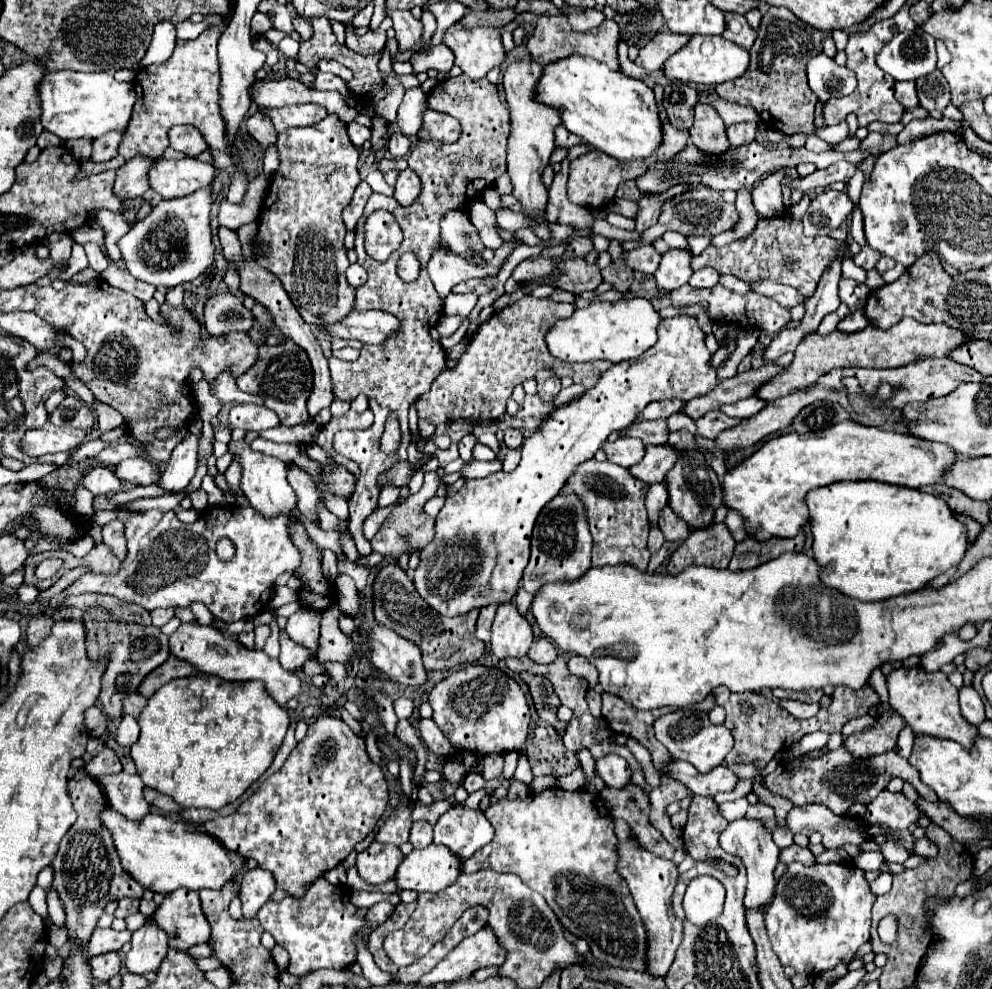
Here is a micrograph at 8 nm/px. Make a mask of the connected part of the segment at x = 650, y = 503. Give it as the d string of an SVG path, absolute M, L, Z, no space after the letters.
M652 484L646 492L646 510L648 510L648 520L650 524L658 522L658 516L662 512L662 508L668 502L668 494L666 494L666 486L660 484Z

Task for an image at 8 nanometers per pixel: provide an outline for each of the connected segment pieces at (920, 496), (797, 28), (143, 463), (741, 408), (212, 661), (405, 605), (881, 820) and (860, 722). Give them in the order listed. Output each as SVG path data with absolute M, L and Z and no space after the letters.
M862 480L814 488L806 494L804 502L808 506L808 522L812 530L812 556L820 566L822 584L862 602L886 600L898 594L922 590L926 582L948 568L958 566L966 552L966 526L956 520L942 498L932 494Z
M768 8L762 16L762 24L758 28L758 38L750 48L750 66L742 78L722 82L714 90L728 102L752 106L758 110L762 122L784 134L806 134L805 147L813 152L832 150L834 147L819 138L814 132L814 108L816 94L808 88L806 82L806 64L810 58L822 52L822 40L828 38L830 32L820 32L800 18L796 18L788 8Z
M136 456L136 458L128 458L128 460L120 462L114 468L114 474L118 474L118 478L124 482L148 486L148 484L156 484L160 470L156 468L156 464L152 464L144 456Z
M754 396L754 398L746 398L746 400L742 400L742 402L736 402L736 404L730 404L730 406L722 406L720 410L722 410L724 414L728 414L728 416L750 418L750 416L758 414L758 412L760 412L764 406L766 406L766 402Z
M180 624L180 628L168 640L170 654L178 660L192 664L202 674L214 674L228 682L246 682L246 680L260 680L264 682L266 694L270 694L282 708L290 698L300 692L300 678L296 672L288 672L280 666L278 660L266 656L266 652L248 650L238 640L226 638L214 626L200 626L200 624Z
M398 564L384 566L380 574L376 576L374 616L378 624L390 630L396 630L396 634L420 646L424 668L428 672L444 670L444 668L458 666L458 664L474 664L484 652L484 644L474 636L474 624L478 618L478 610L472 610L464 616L454 616L454 618L434 614L434 610L430 610L430 606L416 592L412 578Z
M882 792L878 798L874 798L868 804L866 822L886 826L890 830L906 830L910 824L914 824L920 816L924 816L914 802L904 798L904 794L890 794Z
M858 716L858 718L852 718L852 720L848 720L846 724L844 724L844 728L842 728L842 740L846 740L850 734L854 734L854 732L858 732L858 730L862 730L864 726L868 728L868 726L872 726L872 722L874 722L876 718L872 718L872 716Z

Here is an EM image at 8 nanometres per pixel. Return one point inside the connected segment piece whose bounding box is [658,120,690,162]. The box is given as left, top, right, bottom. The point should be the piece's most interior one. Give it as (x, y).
(674, 140)

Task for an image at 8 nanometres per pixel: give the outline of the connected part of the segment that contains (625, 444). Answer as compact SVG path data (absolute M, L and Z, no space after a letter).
M622 436L622 438L616 438L614 442L604 442L602 450L606 452L606 458L610 462L630 468L630 466L634 466L634 462L642 460L646 446L638 438Z

